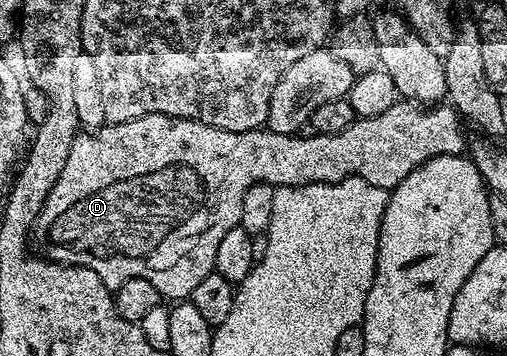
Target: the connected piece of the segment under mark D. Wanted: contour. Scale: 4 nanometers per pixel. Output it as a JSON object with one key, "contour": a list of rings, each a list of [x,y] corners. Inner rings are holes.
{"contour":[[[397,102],[379,117],[355,118],[340,134],[276,134],[265,127],[253,128],[247,132],[233,132],[232,130],[220,130],[216,126],[208,126],[204,122],[185,120],[175,116],[164,114],[148,114],[135,120],[125,120],[119,124],[107,123],[105,126],[91,131],[89,134],[79,134],[72,142],[72,154],[68,154],[68,162],[64,162],[64,170],[60,170],[60,178],[56,178],[56,186],[48,194],[48,198],[40,205],[38,218],[34,221],[33,235],[38,236],[42,248],[47,257],[55,262],[63,264],[76,264],[79,268],[93,270],[104,286],[116,289],[124,286],[128,278],[144,278],[156,286],[156,290],[167,301],[182,302],[196,290],[196,285],[208,278],[210,272],[215,271],[216,250],[228,230],[239,227],[242,222],[242,207],[244,206],[244,194],[253,184],[273,184],[284,188],[296,188],[300,184],[338,184],[341,180],[347,180],[349,176],[364,178],[364,182],[372,182],[372,186],[380,186],[387,190],[393,190],[412,170],[424,166],[432,158],[441,156],[463,155],[467,147],[466,136],[462,133],[464,121],[453,107],[450,106],[423,106],[413,102]]]}

